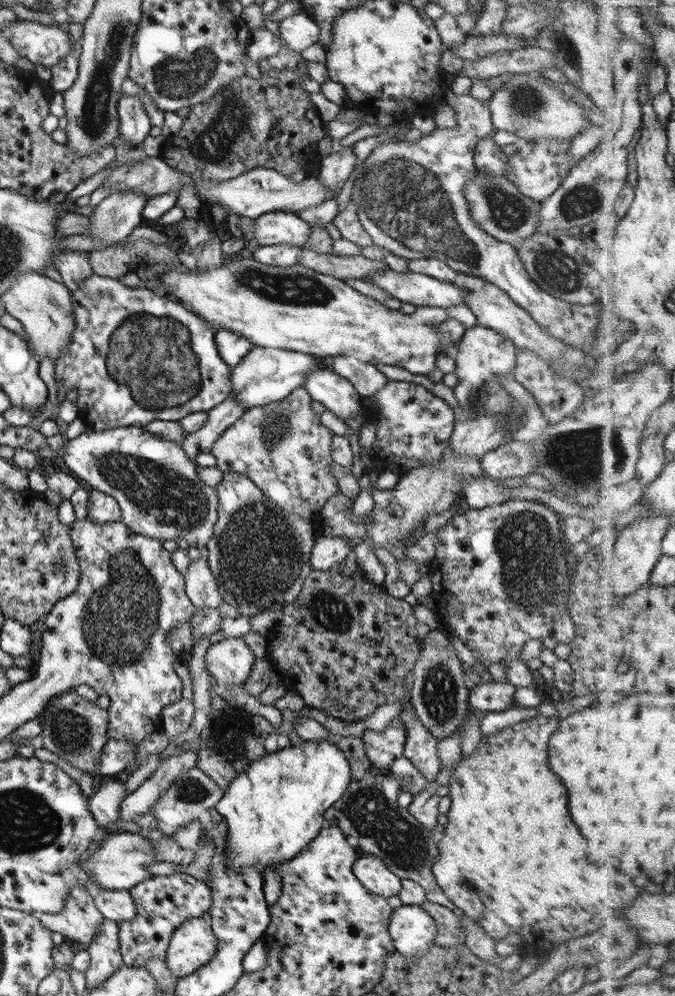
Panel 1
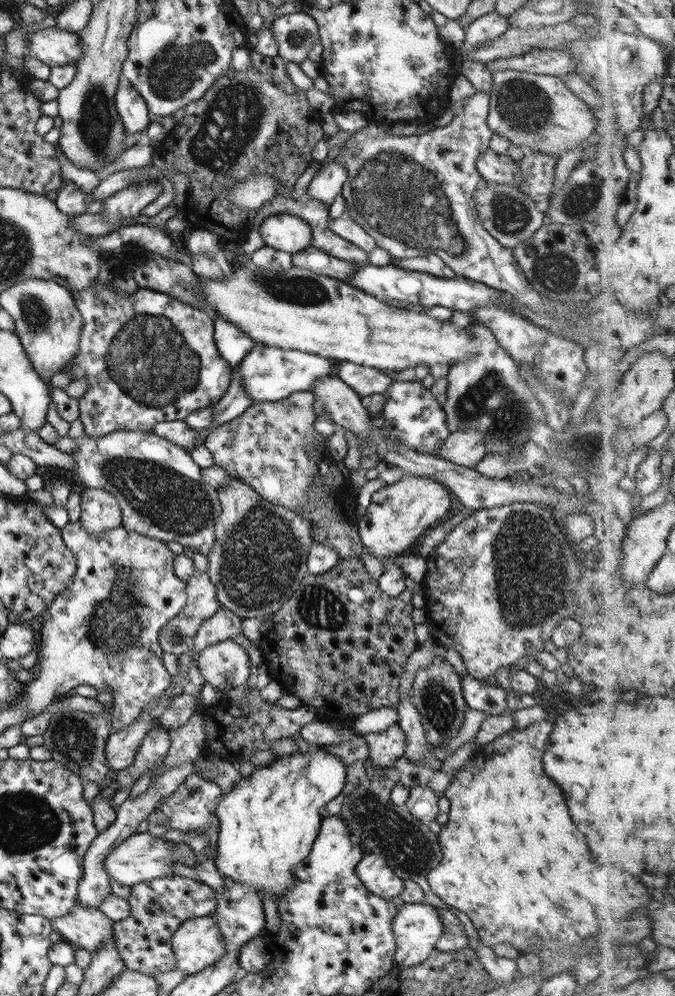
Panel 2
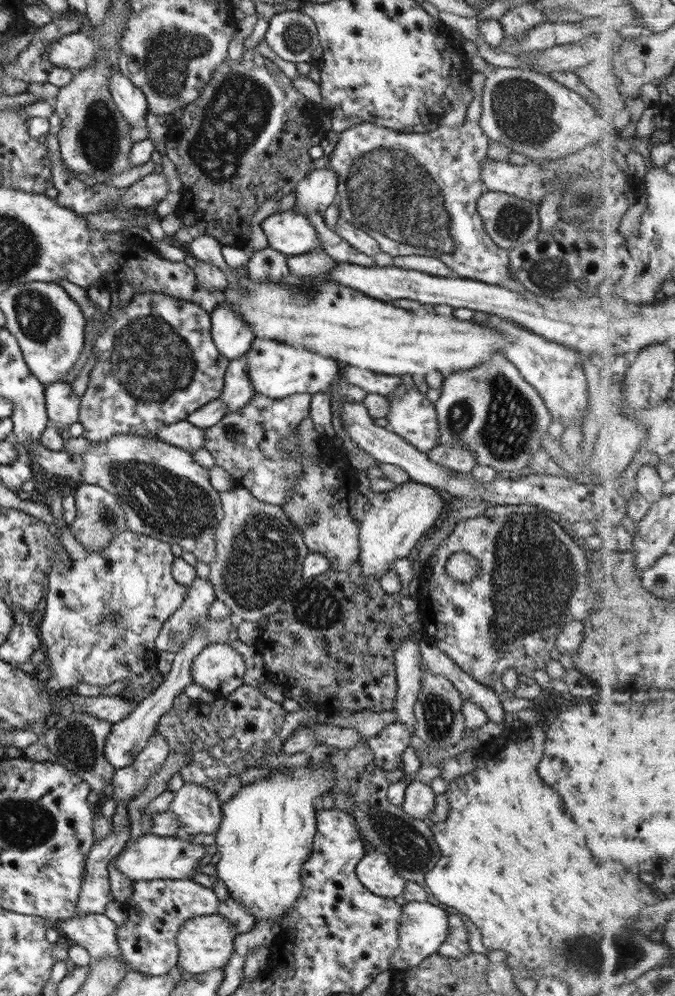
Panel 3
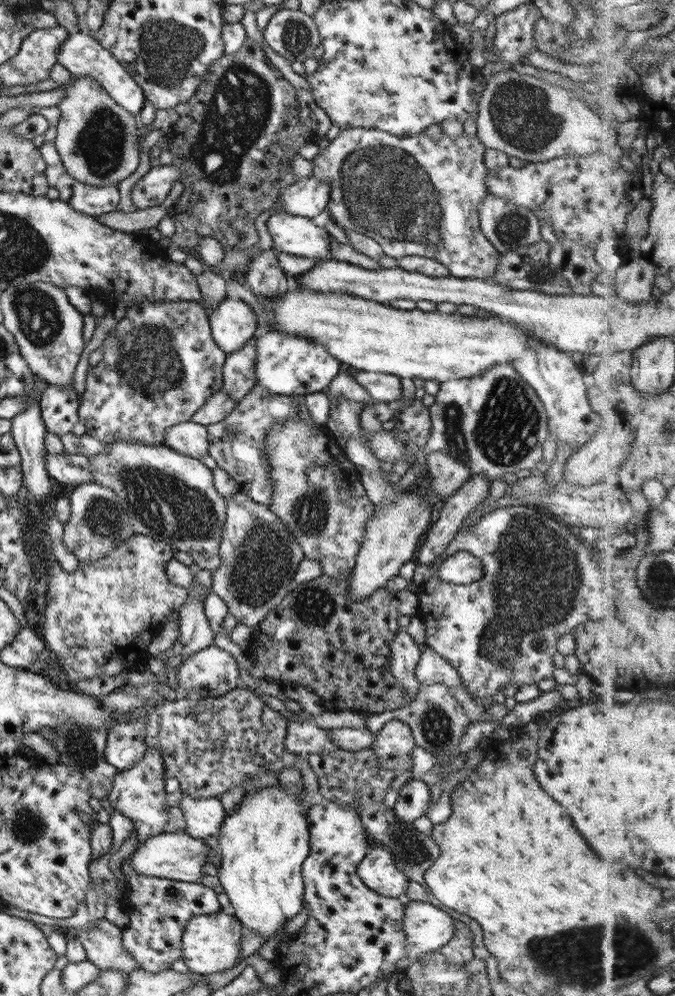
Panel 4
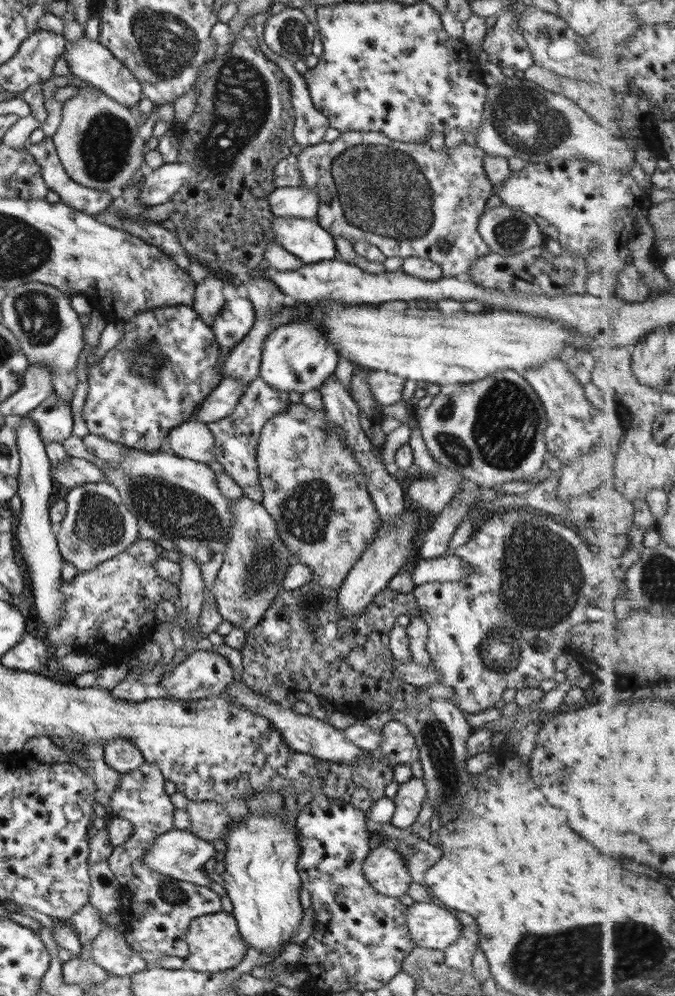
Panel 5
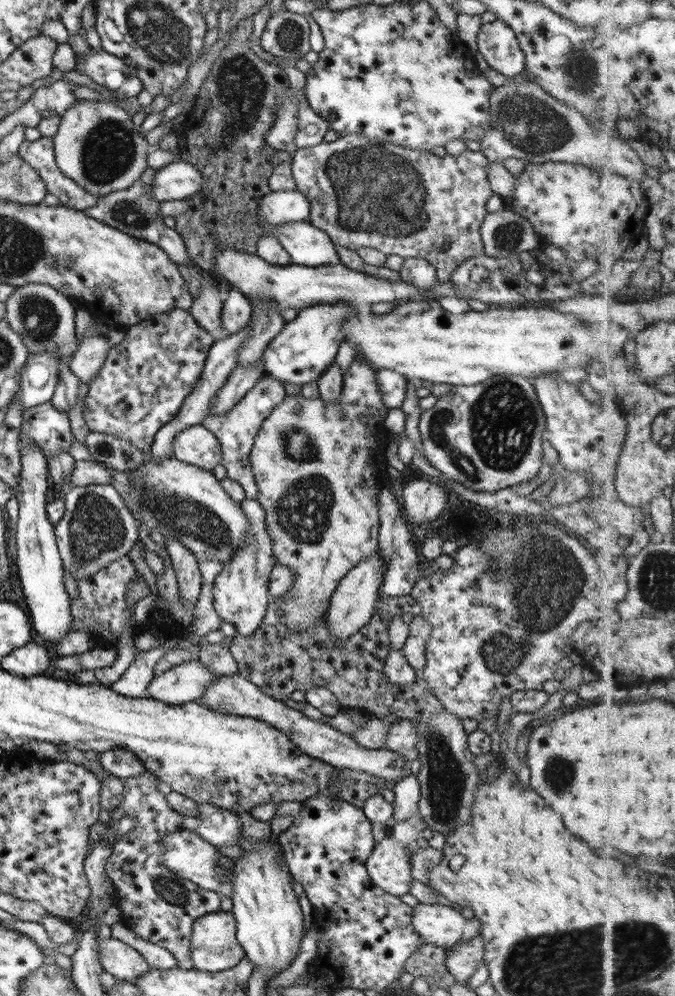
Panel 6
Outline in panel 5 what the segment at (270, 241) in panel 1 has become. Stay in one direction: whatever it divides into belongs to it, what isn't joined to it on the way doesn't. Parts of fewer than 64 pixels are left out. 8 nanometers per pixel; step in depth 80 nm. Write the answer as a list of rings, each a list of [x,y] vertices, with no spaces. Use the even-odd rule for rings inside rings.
[[[277,216],[273,217],[270,229],[272,230],[273,242],[279,244],[289,254],[296,256],[303,265],[335,259],[336,250],[333,238],[315,220]]]

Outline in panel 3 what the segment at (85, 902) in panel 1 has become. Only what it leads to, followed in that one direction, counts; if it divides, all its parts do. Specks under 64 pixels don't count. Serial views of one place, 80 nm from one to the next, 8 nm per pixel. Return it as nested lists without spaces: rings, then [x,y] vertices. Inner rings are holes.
[[[87,914],[83,917],[75,915],[58,922],[54,927],[63,933],[66,942],[85,949],[91,961],[113,957],[122,962],[115,936],[115,924],[103,914]]]

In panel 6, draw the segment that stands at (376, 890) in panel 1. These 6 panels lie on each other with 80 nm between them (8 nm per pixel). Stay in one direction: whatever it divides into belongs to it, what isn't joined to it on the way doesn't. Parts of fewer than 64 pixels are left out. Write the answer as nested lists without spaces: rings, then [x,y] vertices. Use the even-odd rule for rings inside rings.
[[[391,836],[374,844],[364,865],[372,883],[387,894],[400,897],[410,891],[413,879],[410,852],[406,852],[405,844],[394,841]]]

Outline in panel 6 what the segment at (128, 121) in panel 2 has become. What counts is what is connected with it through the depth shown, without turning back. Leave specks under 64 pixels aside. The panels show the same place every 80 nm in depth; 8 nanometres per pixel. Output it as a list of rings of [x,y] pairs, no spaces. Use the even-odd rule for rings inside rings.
[[[91,49],[86,54],[75,54],[76,66],[74,70],[88,76],[99,86],[119,94],[123,94],[126,101],[134,101],[142,90],[142,84],[133,67],[126,61],[103,49]]]

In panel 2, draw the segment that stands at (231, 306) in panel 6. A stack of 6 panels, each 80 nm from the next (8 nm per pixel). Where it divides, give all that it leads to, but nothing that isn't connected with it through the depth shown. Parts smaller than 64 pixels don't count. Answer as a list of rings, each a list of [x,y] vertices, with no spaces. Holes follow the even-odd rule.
[[[216,316],[212,321],[212,337],[219,356],[231,367],[251,350],[254,343],[243,331],[240,331],[231,321]]]

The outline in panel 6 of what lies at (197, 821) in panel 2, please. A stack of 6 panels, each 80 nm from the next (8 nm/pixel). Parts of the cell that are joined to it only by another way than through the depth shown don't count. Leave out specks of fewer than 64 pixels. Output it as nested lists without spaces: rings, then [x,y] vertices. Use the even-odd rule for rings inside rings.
[[[198,803],[197,828],[193,831],[209,844],[220,846],[237,845],[240,840],[241,823],[235,813],[223,810],[211,803]]]

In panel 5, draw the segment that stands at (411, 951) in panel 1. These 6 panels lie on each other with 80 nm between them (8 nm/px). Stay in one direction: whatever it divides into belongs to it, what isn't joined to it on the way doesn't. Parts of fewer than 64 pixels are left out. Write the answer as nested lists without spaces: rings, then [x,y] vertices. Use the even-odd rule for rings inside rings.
[[[413,902],[405,910],[405,926],[413,944],[413,948],[429,948],[429,950],[443,951],[453,944],[459,937],[459,922],[453,914],[449,914],[443,907],[432,903]]]

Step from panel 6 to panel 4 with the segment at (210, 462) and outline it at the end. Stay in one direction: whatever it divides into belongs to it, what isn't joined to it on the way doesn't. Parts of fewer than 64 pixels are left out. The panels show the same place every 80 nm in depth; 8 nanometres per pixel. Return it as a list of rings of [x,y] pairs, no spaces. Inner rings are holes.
[[[189,420],[165,430],[162,445],[181,455],[199,459],[208,455],[209,438],[205,427]]]

